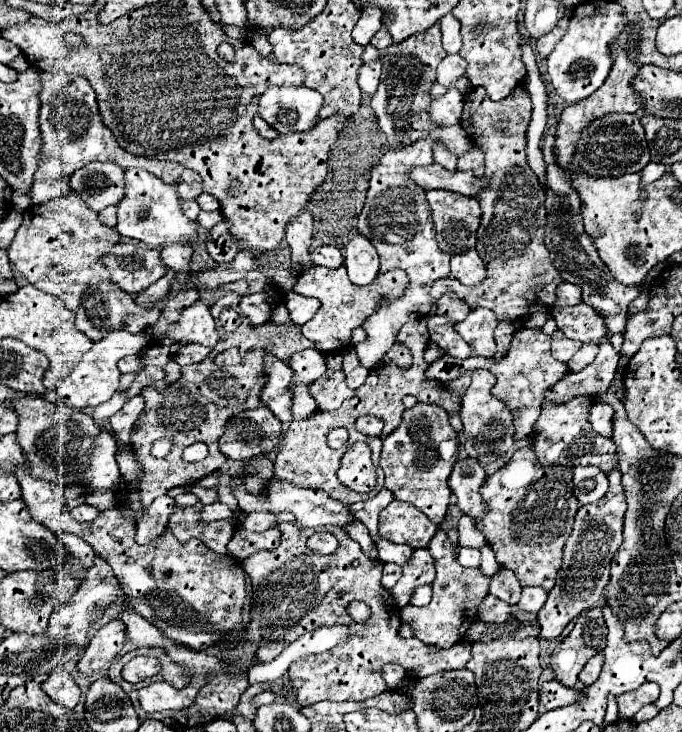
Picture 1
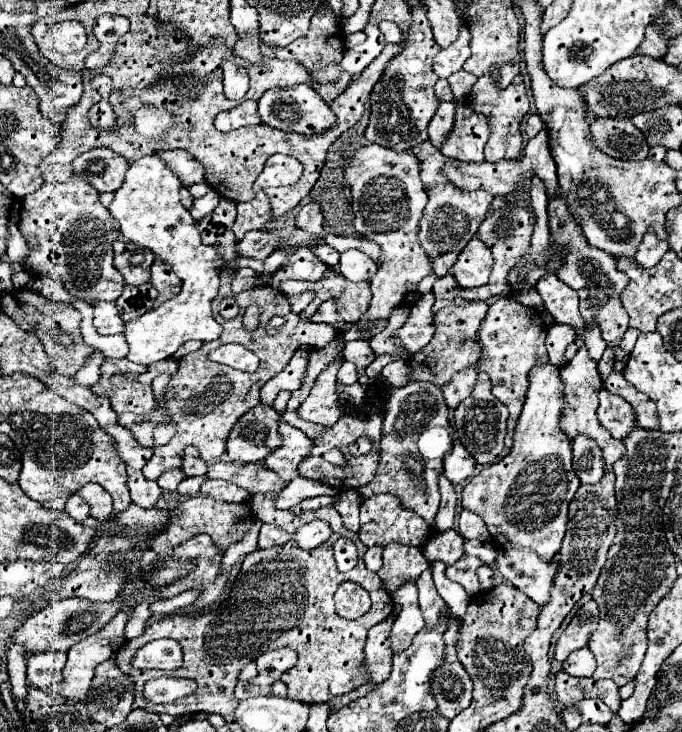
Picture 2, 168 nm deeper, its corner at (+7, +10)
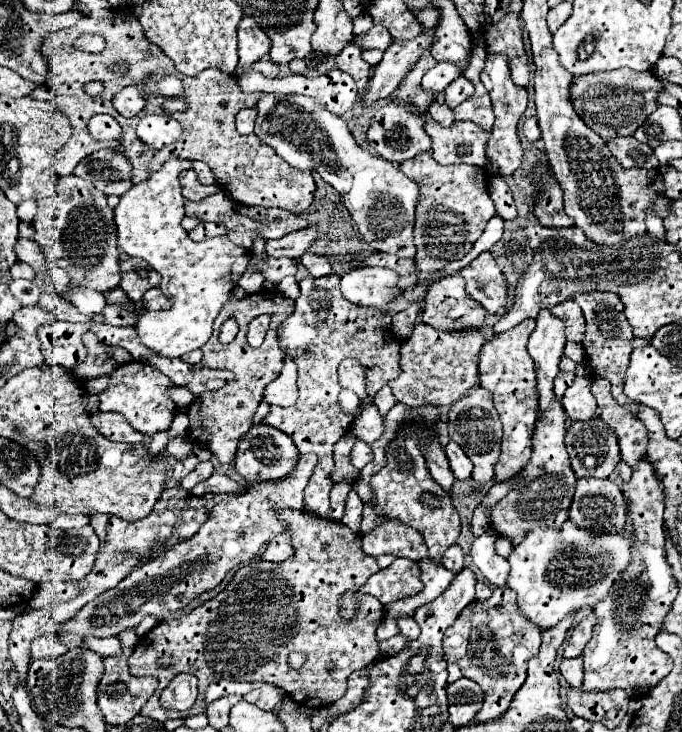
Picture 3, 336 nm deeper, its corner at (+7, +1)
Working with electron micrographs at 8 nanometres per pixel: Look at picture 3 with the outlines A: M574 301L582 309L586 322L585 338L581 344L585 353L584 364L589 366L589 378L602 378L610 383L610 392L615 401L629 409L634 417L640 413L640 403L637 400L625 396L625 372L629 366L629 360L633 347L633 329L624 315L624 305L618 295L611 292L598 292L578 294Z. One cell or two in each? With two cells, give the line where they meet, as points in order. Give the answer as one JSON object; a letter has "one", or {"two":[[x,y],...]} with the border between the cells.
{"A":"one"}

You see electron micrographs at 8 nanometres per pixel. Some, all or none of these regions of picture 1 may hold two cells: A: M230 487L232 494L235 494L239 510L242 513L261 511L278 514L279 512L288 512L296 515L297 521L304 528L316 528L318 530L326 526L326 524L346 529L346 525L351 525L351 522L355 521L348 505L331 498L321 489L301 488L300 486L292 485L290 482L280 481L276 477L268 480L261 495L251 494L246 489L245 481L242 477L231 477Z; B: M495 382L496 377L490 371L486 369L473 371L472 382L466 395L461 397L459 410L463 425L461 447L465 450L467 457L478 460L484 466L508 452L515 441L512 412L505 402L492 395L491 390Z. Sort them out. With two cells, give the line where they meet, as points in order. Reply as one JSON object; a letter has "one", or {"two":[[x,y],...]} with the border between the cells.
{"A":"one","B":"one"}

